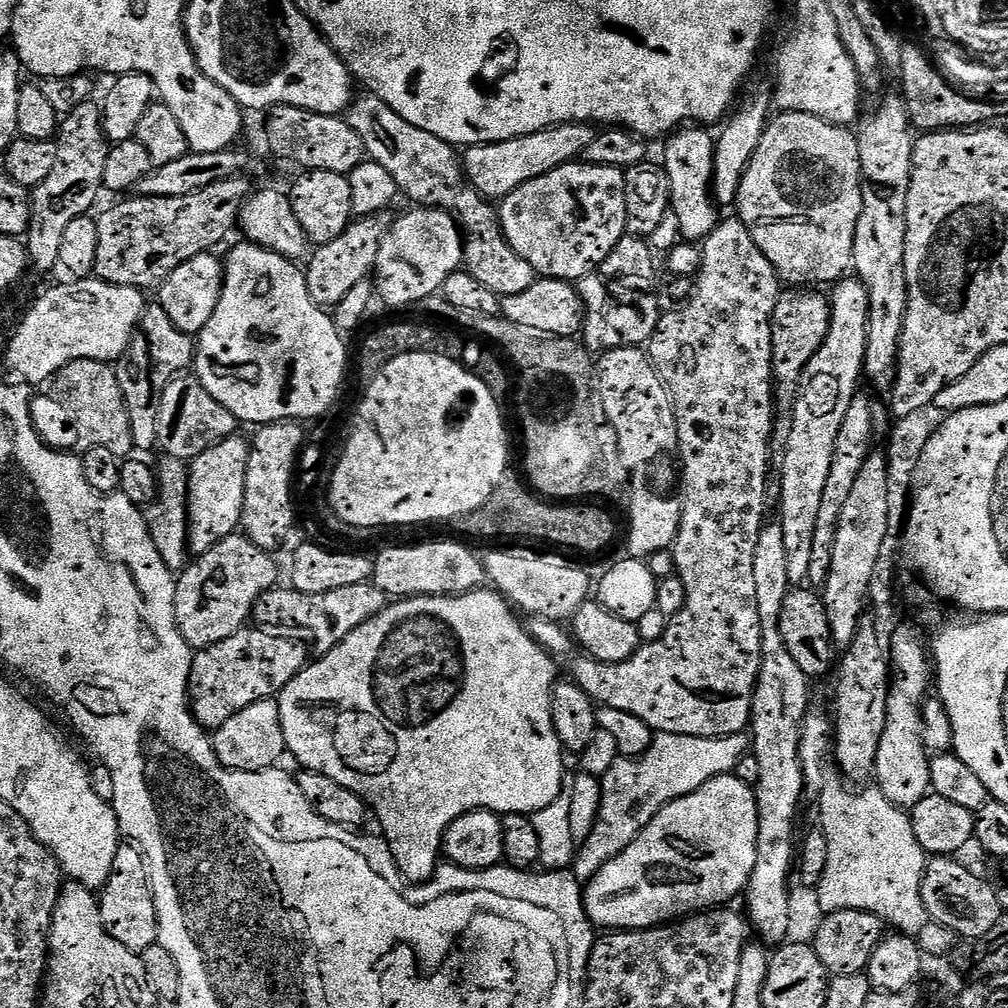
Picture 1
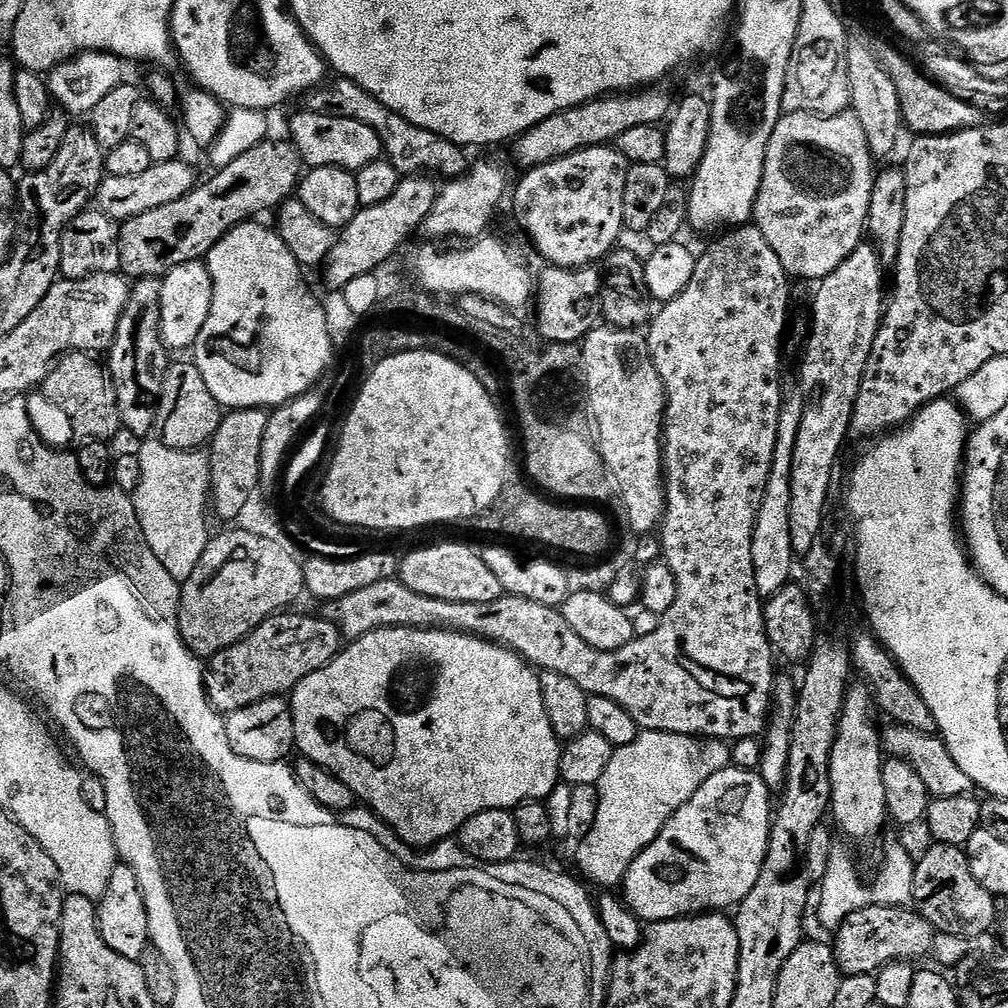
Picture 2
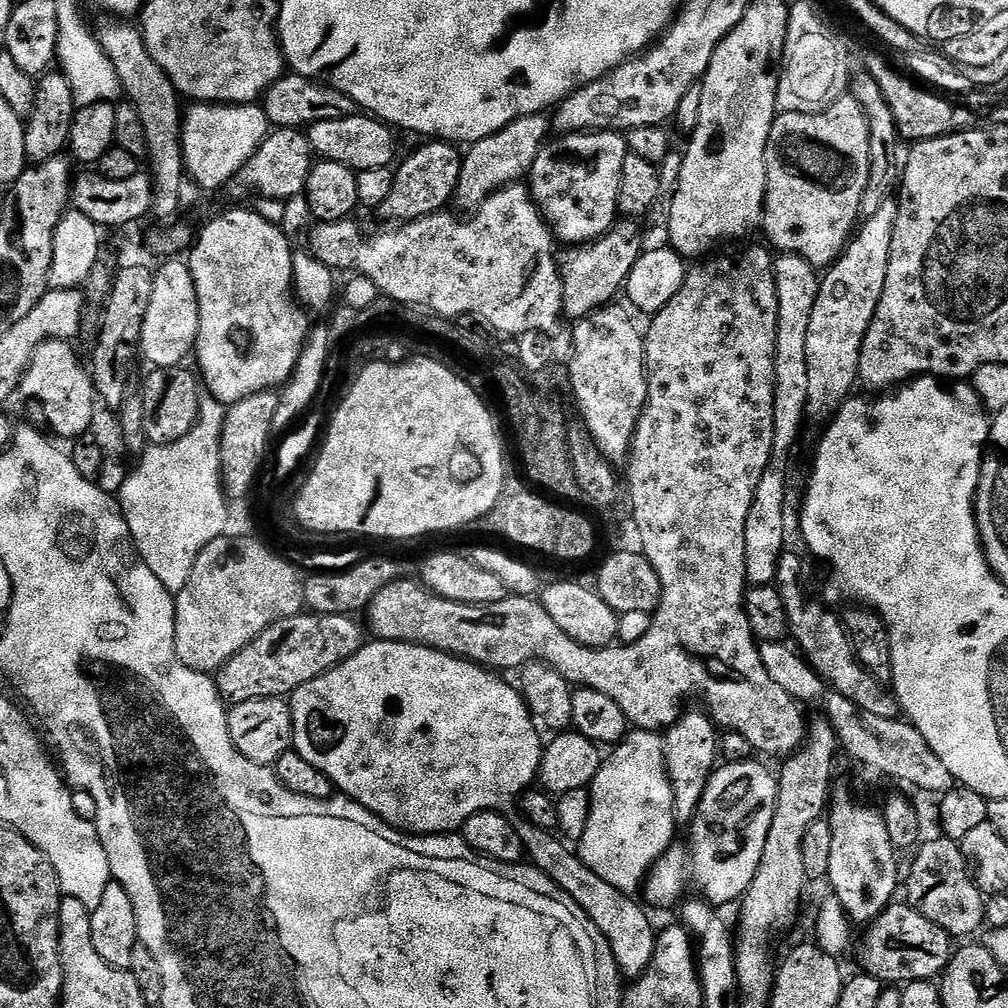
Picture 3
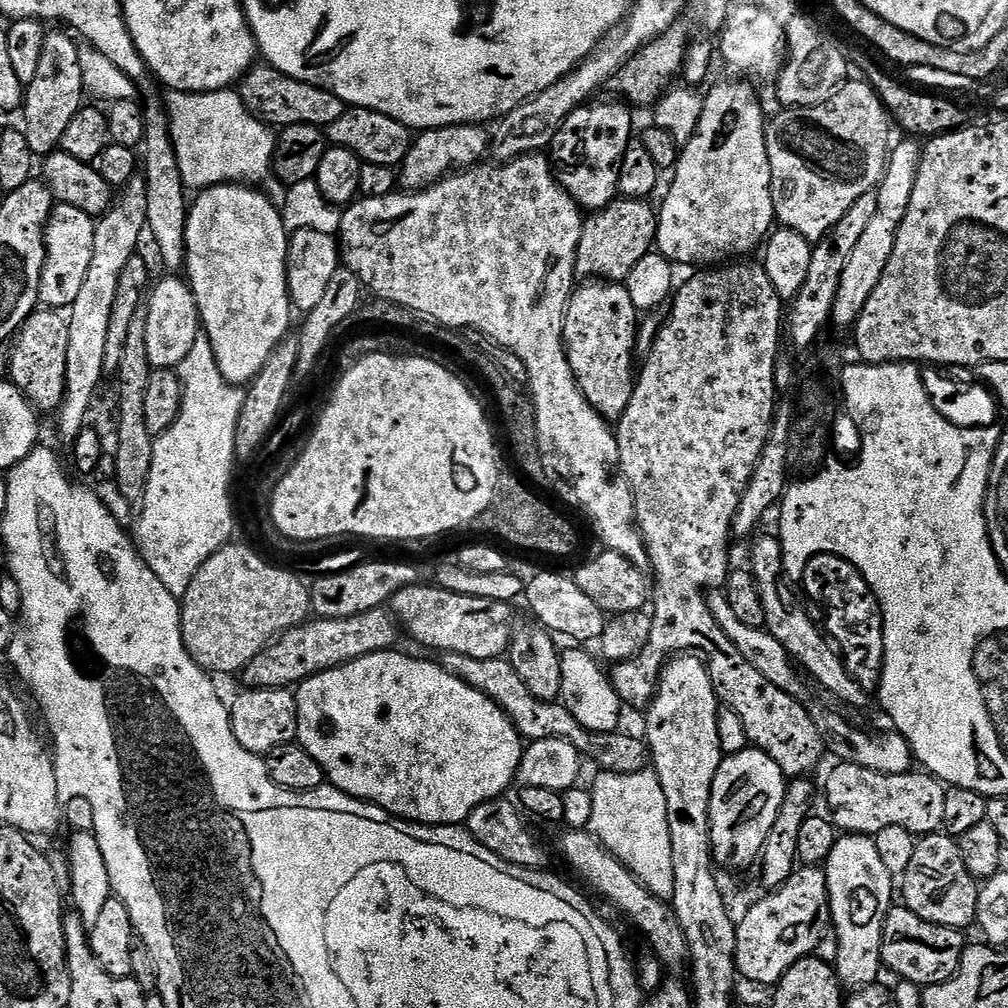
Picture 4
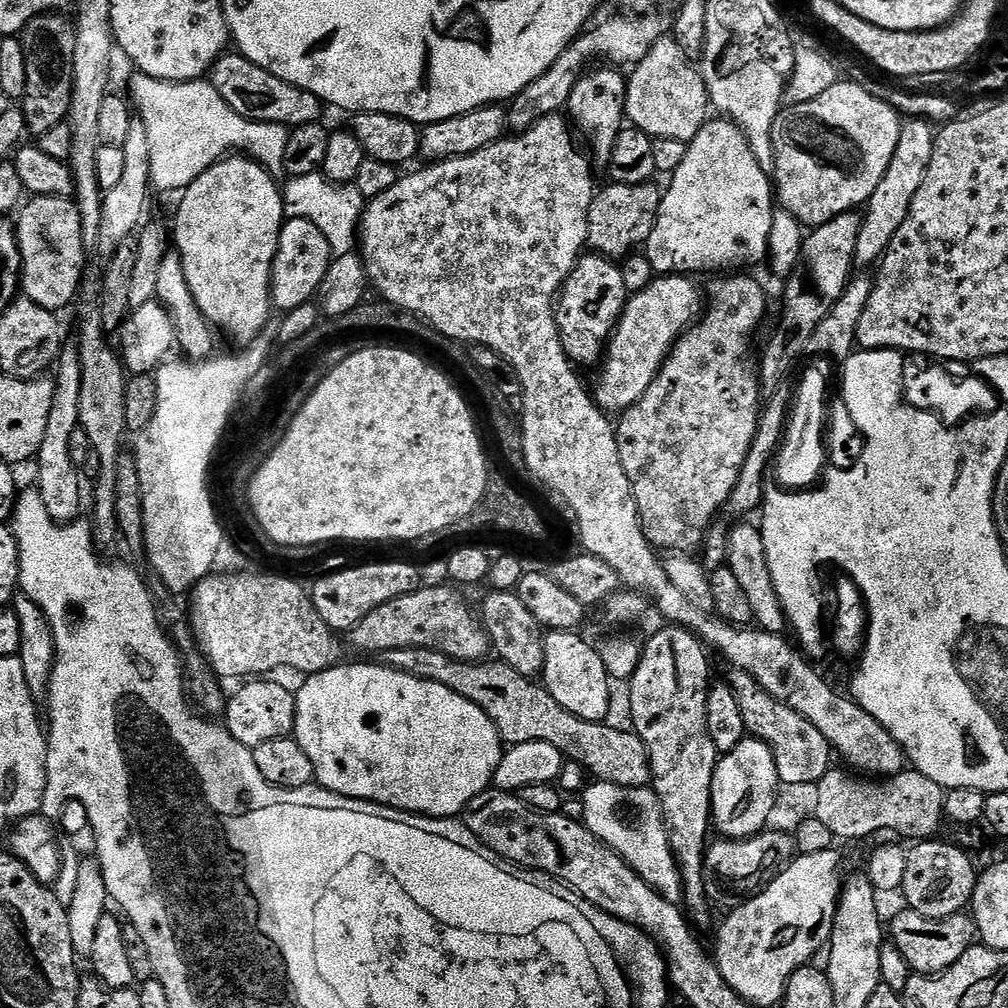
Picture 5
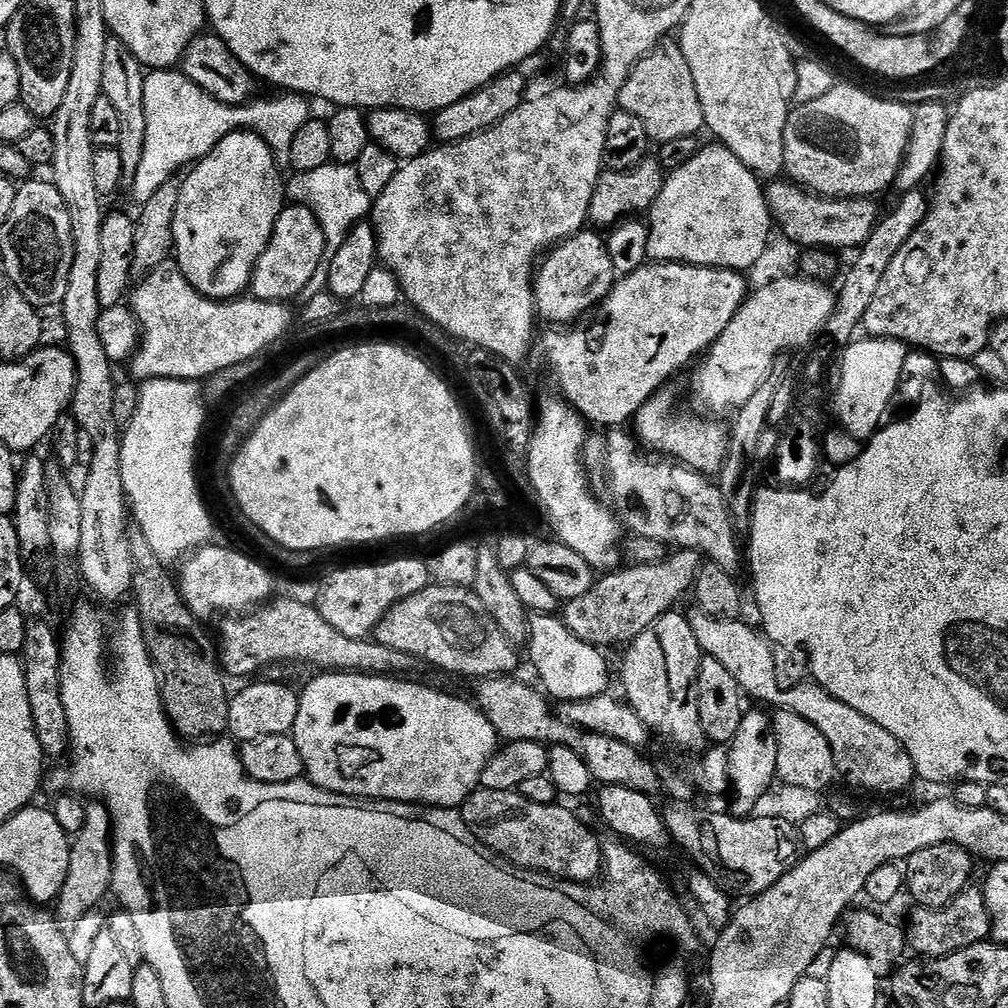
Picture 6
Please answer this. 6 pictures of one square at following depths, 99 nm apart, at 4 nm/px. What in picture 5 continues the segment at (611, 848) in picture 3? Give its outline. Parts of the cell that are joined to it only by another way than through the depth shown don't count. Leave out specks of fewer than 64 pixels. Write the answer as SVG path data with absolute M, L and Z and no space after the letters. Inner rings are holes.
M592 782L592 785L582 793L584 801L583 824L595 834L608 848L612 848L622 859L638 873L647 884L666 902L671 904L684 904L684 883L680 877L680 867L676 864L676 855L672 853L672 847L668 841L668 831L664 829L664 818L660 815L660 799L651 787L646 788L623 788L617 784L606 784L603 782ZM629 804L632 808L640 811L640 820L633 824L624 821L624 807Z

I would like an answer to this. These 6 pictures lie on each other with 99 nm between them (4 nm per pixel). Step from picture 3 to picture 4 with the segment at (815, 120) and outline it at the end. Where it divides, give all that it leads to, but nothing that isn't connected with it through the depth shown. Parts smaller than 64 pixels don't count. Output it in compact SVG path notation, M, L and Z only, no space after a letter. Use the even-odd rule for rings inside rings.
M857 79L841 84L832 97L818 106L780 110L773 120L771 117L767 121L764 130L766 154L770 158L775 223L813 242L823 239L836 223L842 221L850 206L862 198L862 194L879 185L888 162L890 116L875 89L863 79Z

